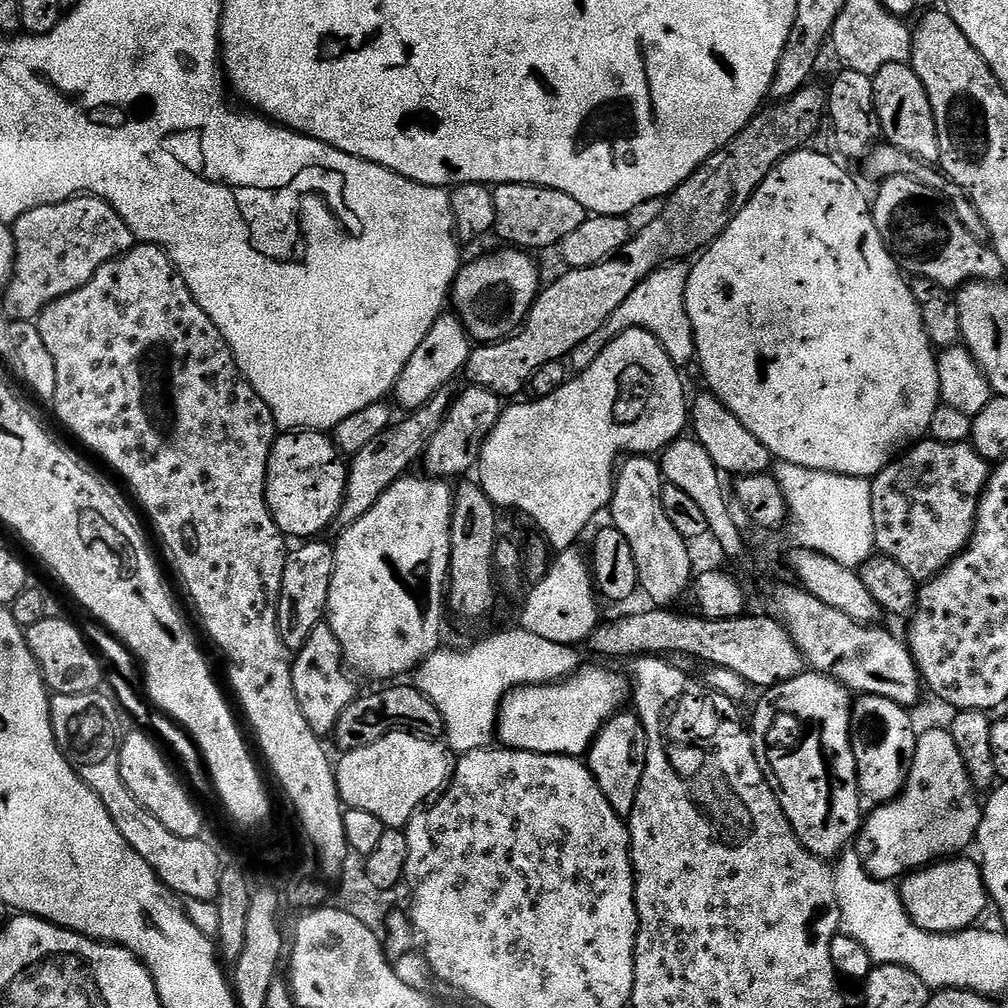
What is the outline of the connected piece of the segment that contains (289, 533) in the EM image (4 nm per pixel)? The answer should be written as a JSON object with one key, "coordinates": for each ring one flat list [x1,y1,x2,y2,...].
{"coordinates":[[288,430,277,435,274,446,270,450,264,493,270,514,285,537,316,538,319,537,316,536,319,532,326,531,331,524,335,525,347,485,348,464,345,457,337,450,336,441,331,435,320,430]]}

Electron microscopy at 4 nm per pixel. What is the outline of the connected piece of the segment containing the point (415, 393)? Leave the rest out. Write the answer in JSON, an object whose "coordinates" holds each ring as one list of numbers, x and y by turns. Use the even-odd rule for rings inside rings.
{"coordinates":[[440,315,426,338,422,338,422,346,418,346,414,354,410,354,410,362,406,362,402,374,396,380,394,397,396,396,397,402,404,407,403,411,409,413,415,408,421,408,434,398,434,394,445,391,449,387,447,384,463,373,472,349,470,337,461,329,459,323,451,315]]}

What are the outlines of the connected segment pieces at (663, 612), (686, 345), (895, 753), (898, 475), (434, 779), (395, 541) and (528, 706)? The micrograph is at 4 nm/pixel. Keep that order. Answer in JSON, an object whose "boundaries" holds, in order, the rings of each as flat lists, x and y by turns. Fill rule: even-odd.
{"boundaries":[[[652,606,649,609,649,612,632,612,617,620,605,619,588,636,586,648,596,656,628,656,627,658,681,652,684,656,705,660,712,668,730,670,742,678,745,685,752,687,753,684,756,690,790,682,790,678,805,671,804,655,790,638,783,623,771,615,745,614,725,620,705,620,699,614,683,616,664,606]],[[670,262,656,268,631,292,630,297,614,310,603,326,575,347,568,357,569,367,572,366,571,369,575,373,585,372,613,338,627,329,634,328,644,329,658,338,671,361,679,368,686,367,689,361,695,359,693,330,685,306,686,282,689,280,690,272,691,267,684,262]],[[857,695,852,702,852,749,856,759,856,773,860,783,861,793,872,799,873,805,887,804,894,797,899,796,908,781,908,771,916,753,916,738,918,728,912,725,913,713,903,708,898,702,890,702,890,698,881,696]],[[925,438,912,445,903,454,896,457,892,463,887,464,885,468,877,476,871,477,870,480,870,522,874,526,874,538,876,539,875,551,881,556,889,556,894,558,894,562,898,562,898,566,902,566,902,570,906,570,906,574,910,574,910,578,914,578,917,582,927,582,935,578,946,567,953,558,963,551,970,542,972,531,976,525,976,515,978,514,978,506,980,499,984,493,984,488,988,484,990,475,989,461,984,460,980,455,972,449,971,443,947,444,946,442,938,442,931,438]],[[391,732,370,746,343,753,334,764,336,785,340,803,345,809,366,810,384,823,385,828,403,829,412,821,415,812,421,811,447,785,450,779,450,752,440,740,429,740,427,736,415,736,409,732]],[[405,474,399,480,395,480,354,522,350,527,343,529,339,534,340,541,334,544,334,566,332,567,332,581,330,582,330,594,328,595,328,610,326,613,326,622,332,627,334,638,338,638,340,643,340,653,344,656,344,663,349,669,357,668,364,676,369,676,372,680,384,680,380,682,392,682,397,678,404,678,407,674,415,673,420,667,421,662,441,647,440,627,444,624,444,608,446,612,446,585,448,582,448,567,450,566,450,518,452,517,452,498,454,495,451,487,447,488,445,481,440,478,429,478,427,475,412,476]],[[584,668,581,672,573,671,571,674,564,677,563,680,558,680,550,684,525,684,522,688,513,688,504,696,504,701,500,704,500,712,496,716,496,734,495,739,499,741,505,748,513,748,514,750,522,750,523,752,537,752,538,754,546,754,547,756,574,756,577,758,583,757,588,752,595,738,600,732,600,728,612,716,615,716,625,706,624,699,627,701,630,696,630,684,627,679,624,680,616,672,611,672,608,668]]]}

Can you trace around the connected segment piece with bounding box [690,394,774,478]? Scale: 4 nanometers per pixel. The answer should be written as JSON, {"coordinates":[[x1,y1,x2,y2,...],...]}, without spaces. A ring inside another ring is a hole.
{"coordinates":[[705,394,697,400,693,399,690,404,690,432,694,439,701,444,714,458,714,466,720,469,721,473,730,474,729,477,749,476,750,474,762,474,773,467,774,458,734,414,726,407,717,396]]}

